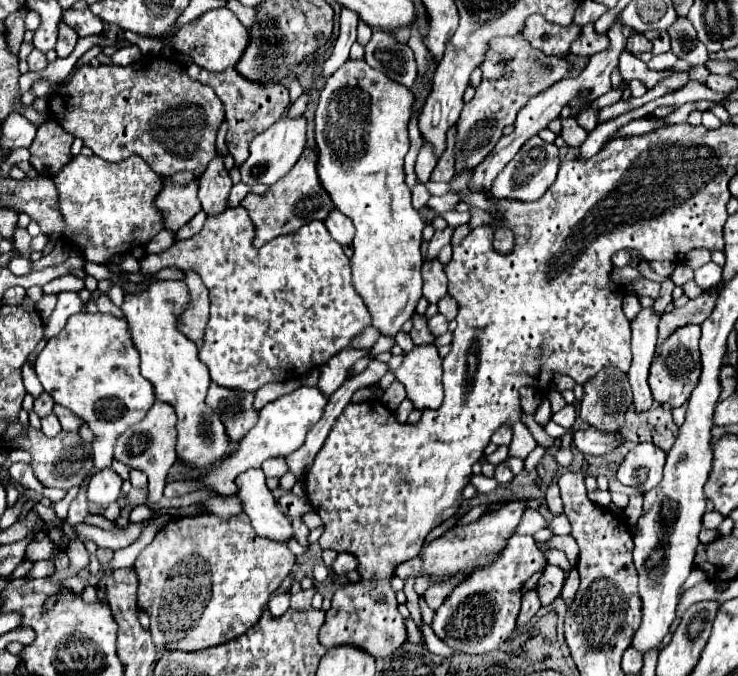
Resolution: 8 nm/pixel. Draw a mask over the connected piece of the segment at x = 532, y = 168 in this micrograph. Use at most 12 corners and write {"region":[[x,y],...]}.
{"region":[[541,137],[493,181],[495,199],[537,201],[559,169],[559,149]]}

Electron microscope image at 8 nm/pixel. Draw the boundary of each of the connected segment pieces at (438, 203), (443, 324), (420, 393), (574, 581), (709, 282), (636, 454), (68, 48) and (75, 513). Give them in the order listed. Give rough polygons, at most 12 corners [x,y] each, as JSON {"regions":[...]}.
{"regions":[[[457,193],[431,195],[427,205],[437,215],[455,211],[461,197]],[[443,315],[427,319],[435,337],[447,333],[449,321]],[[435,345],[413,347],[395,377],[417,411],[441,407]],[[573,569],[565,579],[561,597],[571,601],[579,589],[579,573]],[[713,261],[695,269],[695,283],[711,289],[721,281],[721,267]],[[639,443],[617,479],[647,493],[661,483],[665,451]],[[63,19],[55,45],[59,57],[69,57],[79,35]],[[91,475],[83,481],[75,501],[71,503],[67,525],[63,531],[75,539],[75,525],[87,513],[87,485]]]}

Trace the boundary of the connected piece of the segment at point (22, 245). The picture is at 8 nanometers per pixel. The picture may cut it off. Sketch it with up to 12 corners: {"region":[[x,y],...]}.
{"region":[[15,229],[15,249],[29,257],[31,235],[27,229]]}

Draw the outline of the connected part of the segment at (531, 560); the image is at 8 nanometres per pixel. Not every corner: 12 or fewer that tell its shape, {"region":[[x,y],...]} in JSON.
{"region":[[531,535],[457,585],[435,635],[489,653],[513,631],[521,585],[547,565]]}

